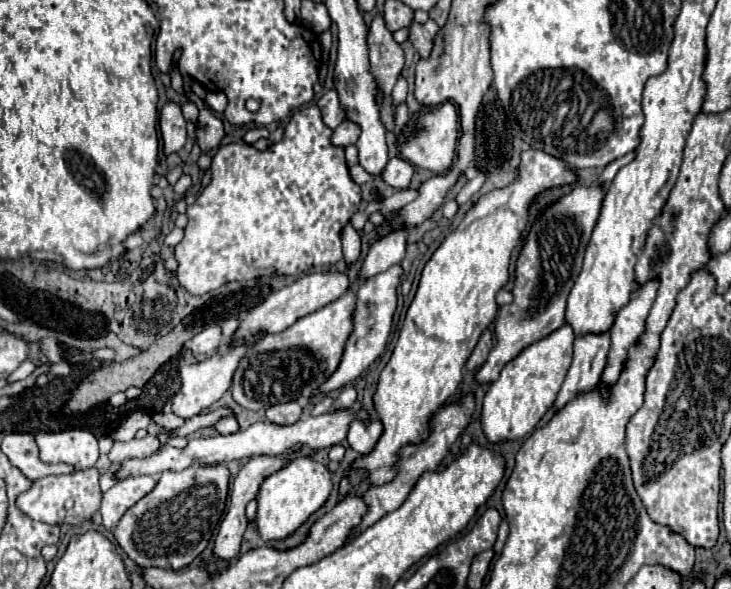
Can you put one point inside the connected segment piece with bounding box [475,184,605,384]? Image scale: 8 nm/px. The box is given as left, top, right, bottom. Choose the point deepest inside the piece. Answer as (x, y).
(547, 267)

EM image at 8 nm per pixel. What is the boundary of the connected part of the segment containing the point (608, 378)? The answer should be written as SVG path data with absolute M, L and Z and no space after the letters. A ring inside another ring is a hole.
M647 282L639 286L631 294L631 302L623 306L615 316L615 322L611 328L611 354L607 356L607 366L601 376L603 396L607 396L609 384L617 382L619 372L623 370L623 362L627 360L627 350L643 334L643 326L651 310L651 302L655 300L657 286L659 286L657 282Z

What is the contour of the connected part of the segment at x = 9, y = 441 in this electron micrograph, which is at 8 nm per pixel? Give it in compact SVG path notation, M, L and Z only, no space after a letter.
M7 434L1 444L3 454L9 462L19 468L29 480L39 480L49 474L69 474L71 466L51 466L39 460L39 450L31 434Z

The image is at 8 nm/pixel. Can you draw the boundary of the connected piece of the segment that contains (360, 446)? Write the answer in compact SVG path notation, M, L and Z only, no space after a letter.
M371 420L371 426L363 426L363 422L355 422L355 426L351 426L347 434L347 442L355 452L369 454L375 448L381 434L383 434L383 424L379 420Z

